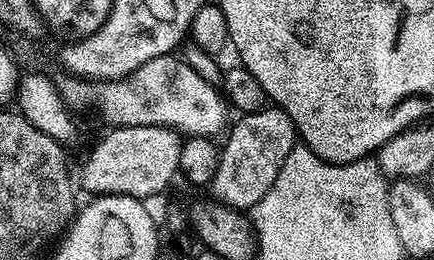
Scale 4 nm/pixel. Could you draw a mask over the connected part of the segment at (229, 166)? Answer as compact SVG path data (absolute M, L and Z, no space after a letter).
M272 104L259 112L242 114L236 120L238 122L234 126L232 123L224 135L225 146L223 142L219 168L213 177L211 190L217 193L214 194L216 201L249 212L255 204L259 204L259 200L263 200L263 196L267 196L271 184L275 184L275 176L279 176L279 168L283 168L283 160L291 156L299 139L291 116Z

